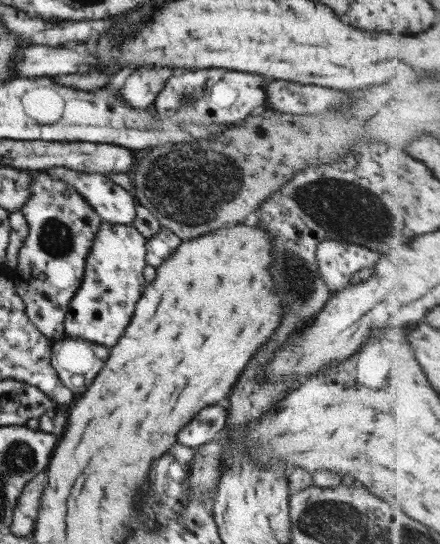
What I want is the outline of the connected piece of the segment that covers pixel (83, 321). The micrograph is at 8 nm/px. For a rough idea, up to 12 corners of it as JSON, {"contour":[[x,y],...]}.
{"contour":[[100,221],[64,313],[66,337],[105,347],[145,287],[145,239]]}

